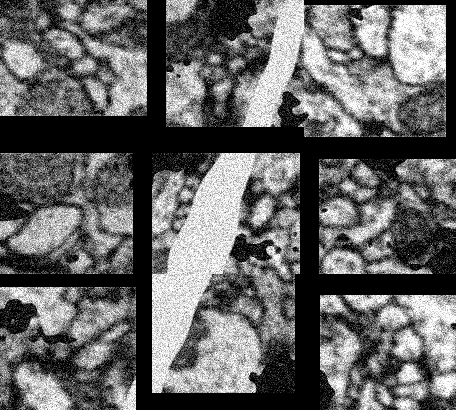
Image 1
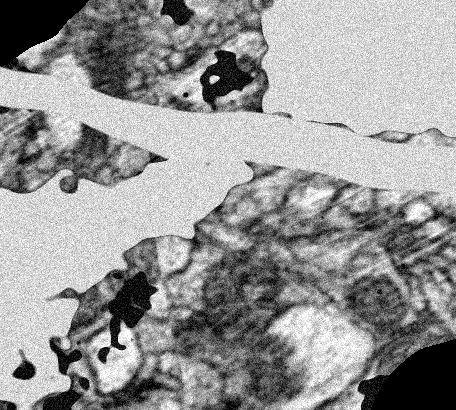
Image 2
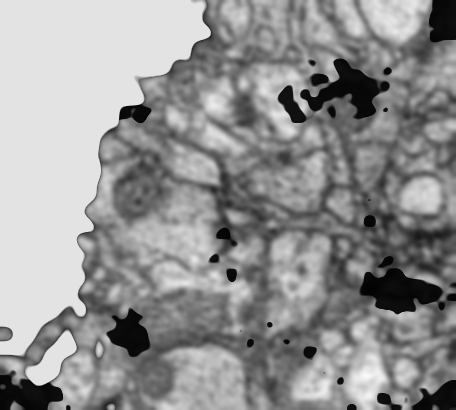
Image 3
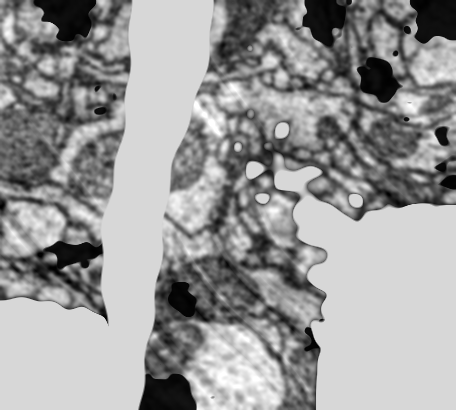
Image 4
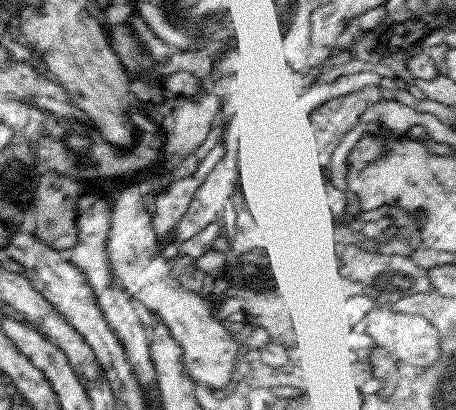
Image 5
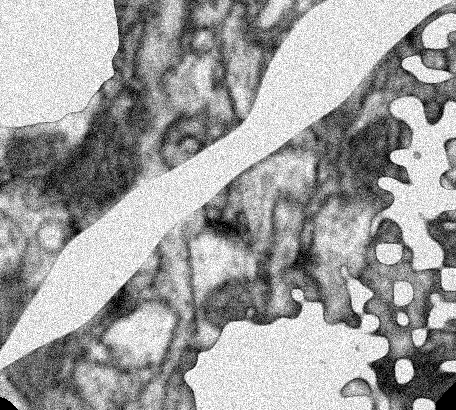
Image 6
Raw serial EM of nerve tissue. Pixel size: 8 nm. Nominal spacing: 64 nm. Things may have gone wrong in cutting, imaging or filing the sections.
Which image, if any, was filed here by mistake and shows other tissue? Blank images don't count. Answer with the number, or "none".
5

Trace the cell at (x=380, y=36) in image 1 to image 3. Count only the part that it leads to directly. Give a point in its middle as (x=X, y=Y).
(x=346, y=15)

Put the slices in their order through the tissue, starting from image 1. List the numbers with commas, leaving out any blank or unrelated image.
1, 2, 4, 6, 3

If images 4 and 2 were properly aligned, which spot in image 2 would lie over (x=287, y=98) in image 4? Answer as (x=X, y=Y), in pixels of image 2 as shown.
(x=195, y=70)

